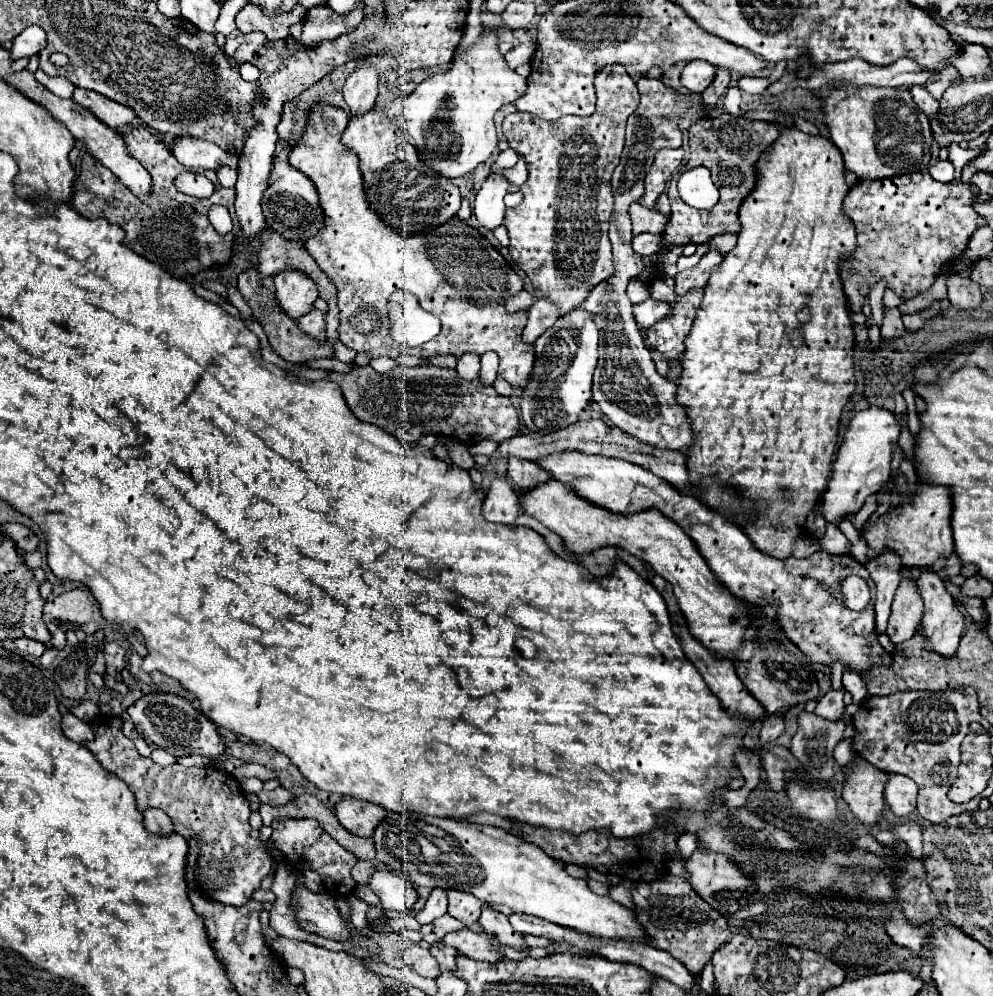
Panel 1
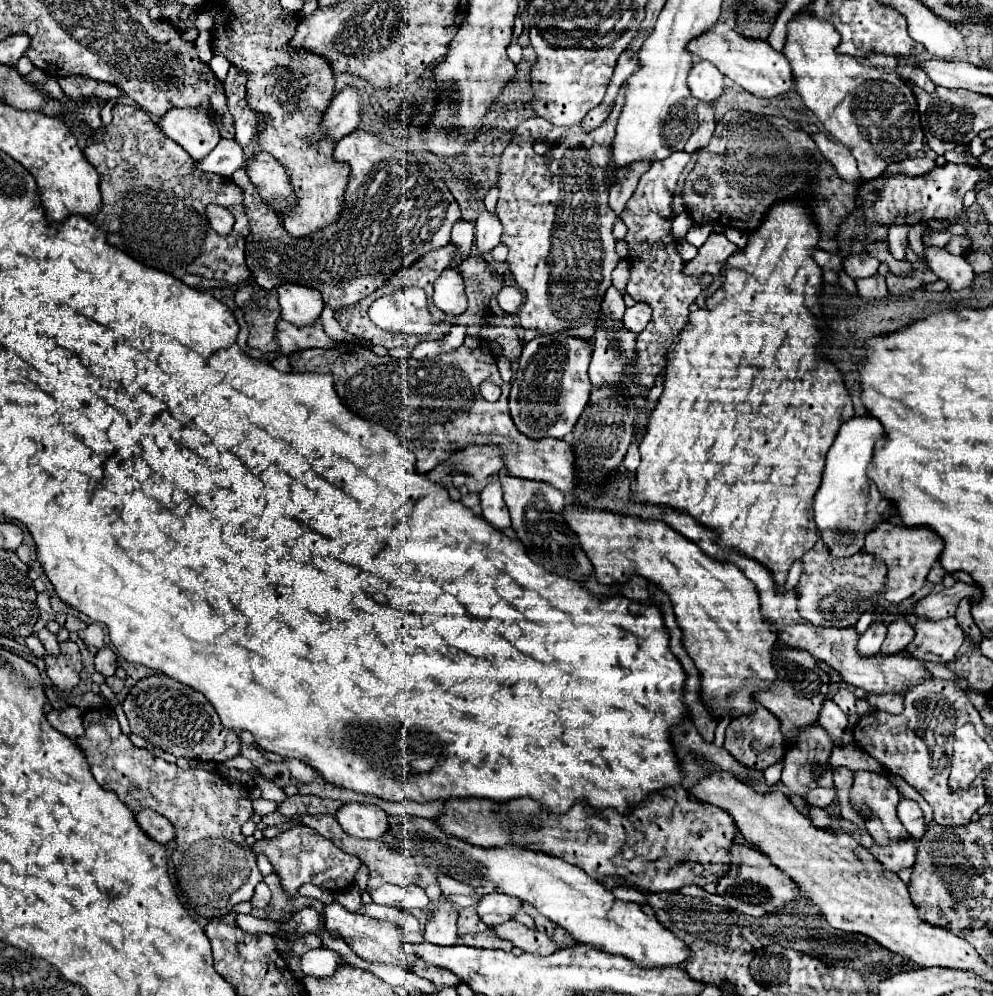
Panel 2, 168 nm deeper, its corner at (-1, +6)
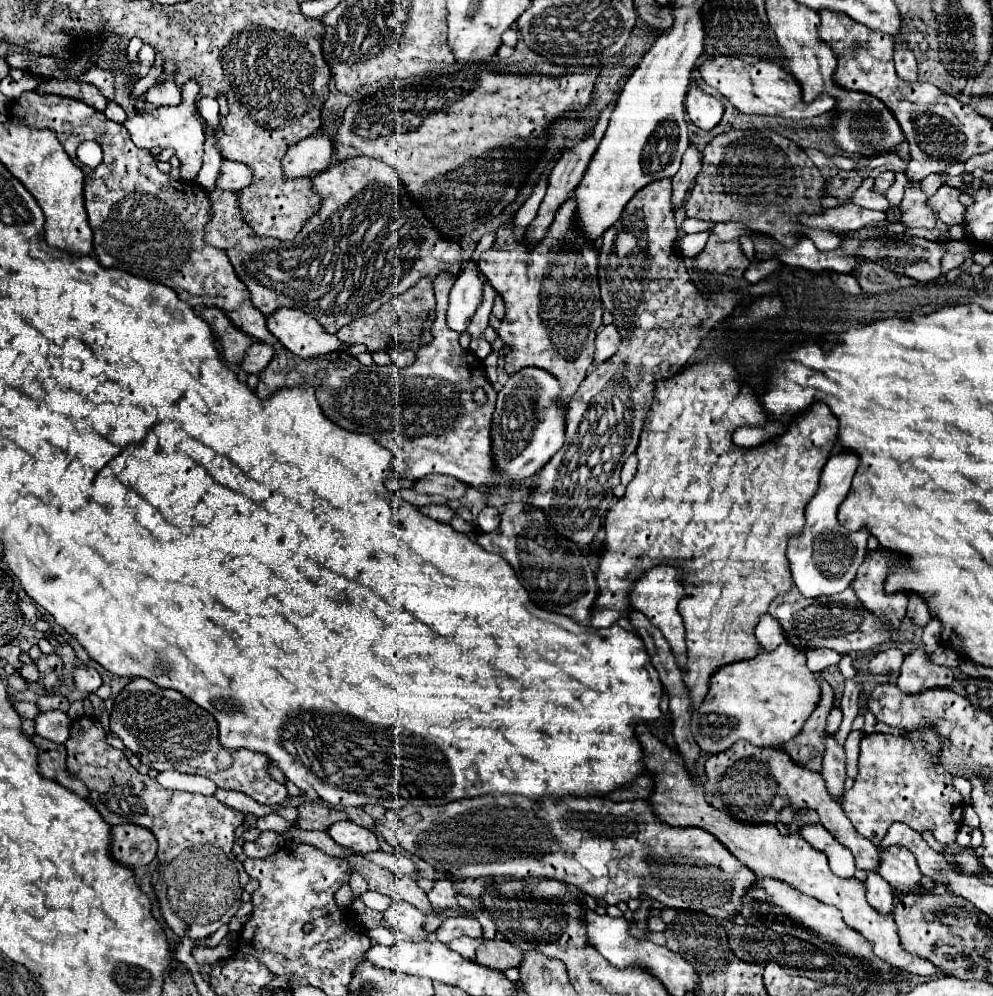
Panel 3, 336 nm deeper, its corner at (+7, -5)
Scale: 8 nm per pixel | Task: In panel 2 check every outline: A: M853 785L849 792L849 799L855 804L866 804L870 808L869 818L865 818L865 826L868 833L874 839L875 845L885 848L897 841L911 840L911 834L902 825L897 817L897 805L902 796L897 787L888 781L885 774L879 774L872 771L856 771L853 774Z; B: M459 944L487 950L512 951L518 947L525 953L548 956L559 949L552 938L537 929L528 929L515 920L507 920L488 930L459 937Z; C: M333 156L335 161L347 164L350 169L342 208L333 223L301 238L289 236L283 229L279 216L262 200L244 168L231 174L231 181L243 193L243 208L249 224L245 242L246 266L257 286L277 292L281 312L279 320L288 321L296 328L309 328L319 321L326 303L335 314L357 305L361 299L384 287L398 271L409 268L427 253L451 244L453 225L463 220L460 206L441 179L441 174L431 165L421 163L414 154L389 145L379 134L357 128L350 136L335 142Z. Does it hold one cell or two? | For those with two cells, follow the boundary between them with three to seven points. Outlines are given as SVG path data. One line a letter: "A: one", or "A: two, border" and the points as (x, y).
A: one
B: two, border (493, 928), (499, 936), (506, 938), (515, 946)
C: two, border (274, 289), (280, 284), (285, 283), (310, 286), (321, 294), (324, 303)

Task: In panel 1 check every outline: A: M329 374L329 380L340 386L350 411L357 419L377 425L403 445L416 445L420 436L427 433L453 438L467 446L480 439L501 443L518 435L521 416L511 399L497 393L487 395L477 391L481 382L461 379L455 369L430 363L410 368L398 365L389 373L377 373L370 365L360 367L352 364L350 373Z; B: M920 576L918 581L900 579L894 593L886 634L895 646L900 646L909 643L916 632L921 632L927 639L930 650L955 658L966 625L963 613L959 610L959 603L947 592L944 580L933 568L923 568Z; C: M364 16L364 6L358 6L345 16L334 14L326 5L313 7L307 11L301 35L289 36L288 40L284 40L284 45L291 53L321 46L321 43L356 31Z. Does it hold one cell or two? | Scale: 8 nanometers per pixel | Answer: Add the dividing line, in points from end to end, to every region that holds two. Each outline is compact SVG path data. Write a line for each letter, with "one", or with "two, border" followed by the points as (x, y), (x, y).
A: one
B: two, border (918, 581), (917, 585), (923, 602), (922, 616), (917, 627), (918, 631)
C: one

